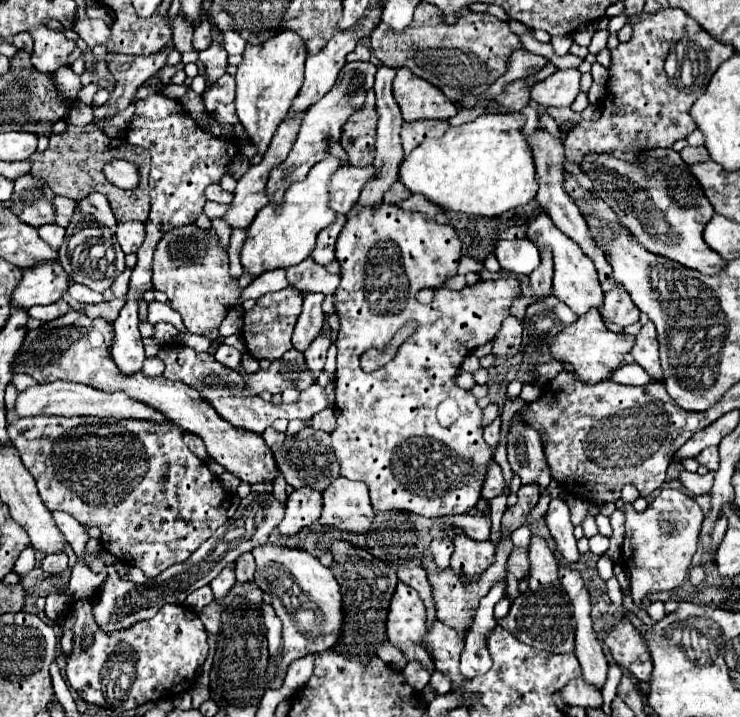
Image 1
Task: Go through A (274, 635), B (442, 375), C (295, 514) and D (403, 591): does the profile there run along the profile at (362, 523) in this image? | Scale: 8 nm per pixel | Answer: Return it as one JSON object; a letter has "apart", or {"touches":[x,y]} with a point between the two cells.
{"A":"apart","B":{"touches":[366,486]},"C":{"touches":[321,507]},"D":"apart"}

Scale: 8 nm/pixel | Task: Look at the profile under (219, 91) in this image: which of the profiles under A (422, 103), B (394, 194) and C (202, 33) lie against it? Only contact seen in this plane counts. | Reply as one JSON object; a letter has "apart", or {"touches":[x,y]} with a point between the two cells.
{"A":"apart","B":"apart","C":"apart"}

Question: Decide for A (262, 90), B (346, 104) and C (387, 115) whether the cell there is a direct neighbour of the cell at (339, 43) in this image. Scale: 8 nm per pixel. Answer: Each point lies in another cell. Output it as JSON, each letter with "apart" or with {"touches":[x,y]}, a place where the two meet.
{"A":{"touches":[300,87]},"B":{"touches":[328,91]},"C":"apart"}

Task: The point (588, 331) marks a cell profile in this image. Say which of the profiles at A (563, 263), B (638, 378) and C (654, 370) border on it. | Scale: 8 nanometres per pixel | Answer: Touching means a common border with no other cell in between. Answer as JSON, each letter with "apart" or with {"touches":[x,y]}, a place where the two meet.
{"A":{"touches":[588,311]},"B":{"touches":[615,370]},"C":{"touches":[634,344]}}

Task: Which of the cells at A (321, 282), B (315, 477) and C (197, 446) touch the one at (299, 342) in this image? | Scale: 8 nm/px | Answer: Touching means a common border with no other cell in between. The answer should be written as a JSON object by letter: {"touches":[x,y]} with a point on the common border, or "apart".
{"A":{"touches":[315,293]},"B":"apart","C":"apart"}

